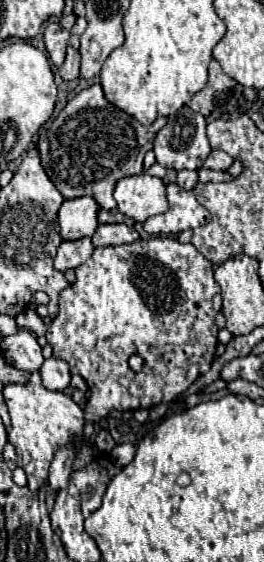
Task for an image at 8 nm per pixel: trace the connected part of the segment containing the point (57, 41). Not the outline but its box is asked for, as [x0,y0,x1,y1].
[43,22,69,68]

